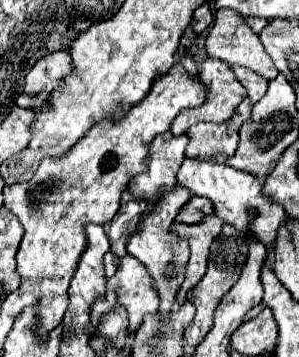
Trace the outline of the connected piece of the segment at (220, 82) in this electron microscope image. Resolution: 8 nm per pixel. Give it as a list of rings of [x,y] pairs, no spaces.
[[[207,59],[201,69],[201,81],[209,87],[207,101],[199,109],[185,109],[179,117],[175,117],[171,125],[171,133],[175,137],[183,135],[191,125],[201,121],[225,123],[233,117],[237,105],[247,97],[247,91],[231,73],[229,63],[221,59]]]

